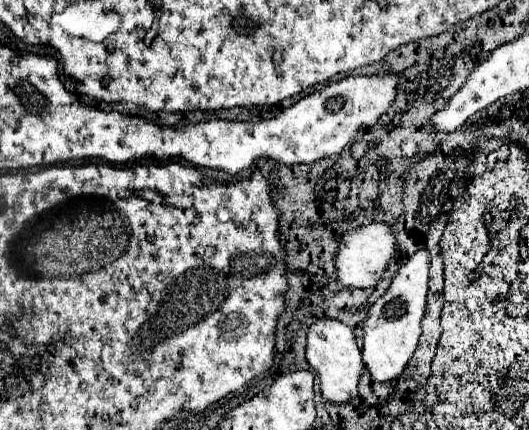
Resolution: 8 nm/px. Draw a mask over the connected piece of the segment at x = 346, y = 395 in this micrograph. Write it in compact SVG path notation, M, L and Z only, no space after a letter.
M319 319L307 331L307 363L317 371L321 393L325 401L347 403L357 397L357 381L363 373L361 351L355 343L353 331L337 319Z

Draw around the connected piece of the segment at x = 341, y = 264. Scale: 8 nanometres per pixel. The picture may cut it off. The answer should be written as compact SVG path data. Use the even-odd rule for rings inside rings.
M371 223L365 227L351 229L349 233L341 235L339 249L335 255L335 269L337 269L337 279L345 287L373 287L381 275L385 273L389 259L395 255L395 237L389 231L387 223Z

